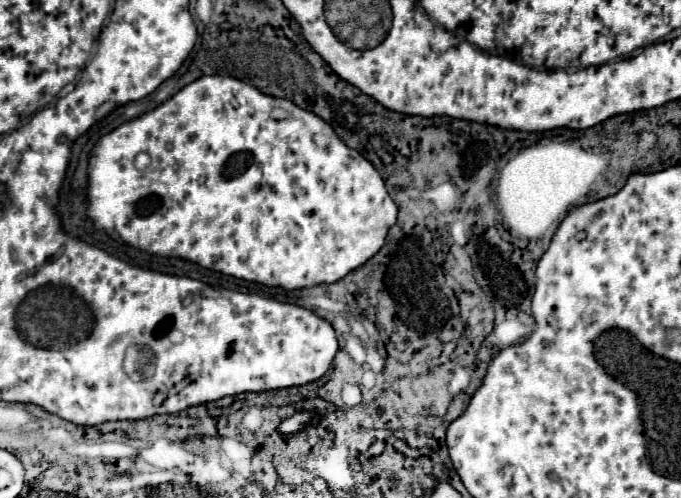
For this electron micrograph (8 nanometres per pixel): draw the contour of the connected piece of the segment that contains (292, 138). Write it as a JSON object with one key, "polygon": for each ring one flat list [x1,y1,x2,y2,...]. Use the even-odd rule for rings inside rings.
{"polygon":[[201,76,199,80,181,88,175,96,171,96,155,110,127,124,121,124,117,130,103,136,89,158,87,202,87,214,91,216,97,228,105,230,107,234,115,232,121,240,135,248,159,256,183,258,221,274,229,274,249,282,259,282,265,286,281,286,285,290,331,284,341,280,343,276,363,266,371,256,379,252,379,248,385,242,387,230,397,220,397,204,387,194,379,172,357,150,349,148,347,144,341,144,341,138,333,132,333,128,329,128,329,124,325,124,325,120,313,116,313,112,305,112,289,100,267,96,255,86,231,76]]}

